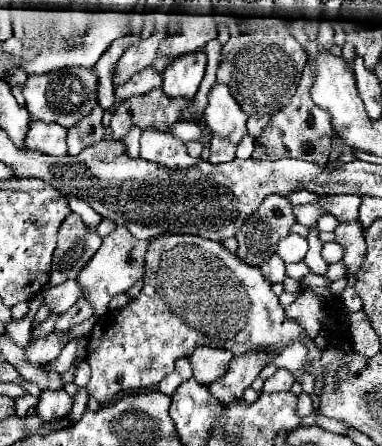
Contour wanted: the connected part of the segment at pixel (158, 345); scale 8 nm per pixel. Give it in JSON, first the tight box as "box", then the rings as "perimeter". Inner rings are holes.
{"box":[86,235,308,403],"perimeter":[[[160,235],[158,239],[152,239],[140,295],[132,299],[124,311],[114,311],[110,319],[112,321],[96,321],[88,341],[86,361],[92,369],[92,377],[86,389],[98,403],[110,403],[122,391],[156,387],[174,369],[174,361],[178,357],[190,357],[200,345],[228,349],[234,355],[266,351],[270,355],[270,365],[284,367],[292,375],[306,373],[308,347],[302,343],[302,335],[306,335],[306,331],[286,317],[270,283],[260,273],[260,267],[244,263],[220,243],[198,235]]]}

